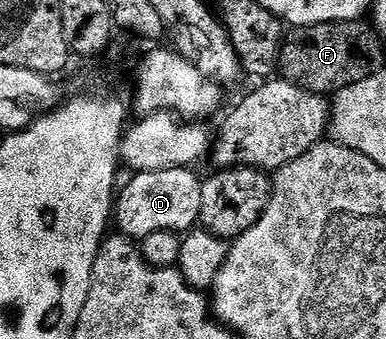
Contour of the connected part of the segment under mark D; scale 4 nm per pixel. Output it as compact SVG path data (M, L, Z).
M180 166L179 168L167 168L166 170L156 170L155 172L137 172L132 175L133 179L126 184L125 187L120 187L119 193L115 198L115 226L118 226L120 233L124 235L126 239L129 240L140 240L151 236L151 232L167 232L168 230L174 232L188 232L200 223L201 220L201 183L202 179L200 177L196 178L193 175L194 171L192 169Z

